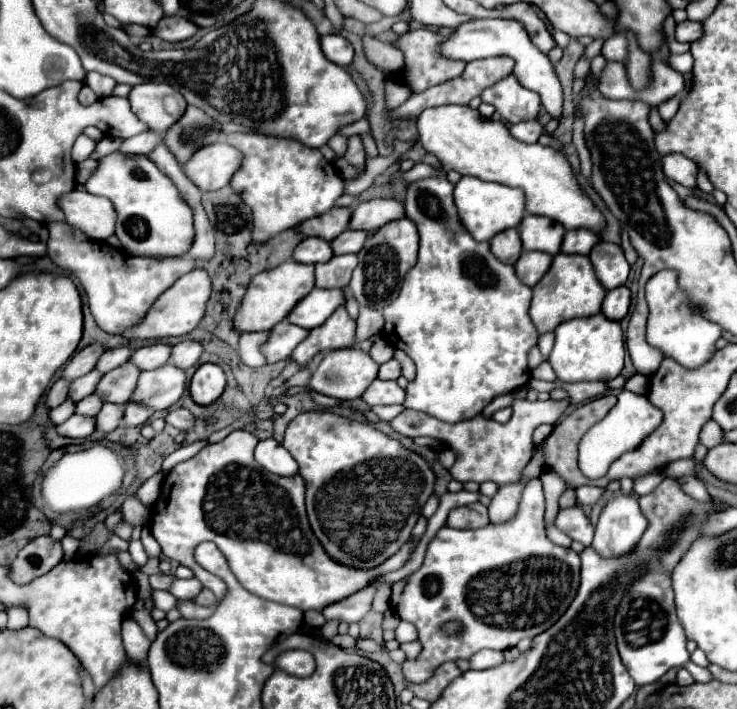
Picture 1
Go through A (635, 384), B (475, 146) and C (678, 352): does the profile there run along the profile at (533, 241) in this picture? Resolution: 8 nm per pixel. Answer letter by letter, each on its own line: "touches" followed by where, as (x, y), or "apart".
A: apart
B: touches (548, 217)
C: apart

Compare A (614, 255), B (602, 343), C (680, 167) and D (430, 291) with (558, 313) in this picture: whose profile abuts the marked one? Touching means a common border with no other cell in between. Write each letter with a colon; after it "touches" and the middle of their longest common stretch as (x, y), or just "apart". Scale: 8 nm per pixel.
A: touches (595, 274)
B: touches (575, 318)
C: apart
D: touches (530, 315)

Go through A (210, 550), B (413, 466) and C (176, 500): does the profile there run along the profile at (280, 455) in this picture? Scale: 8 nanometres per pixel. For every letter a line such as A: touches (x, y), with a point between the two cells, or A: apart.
A: apart
B: touches (291, 455)
C: touches (266, 468)

